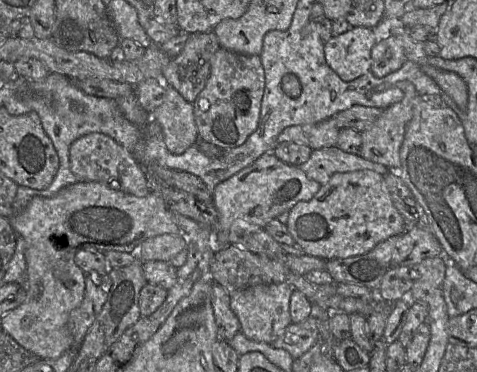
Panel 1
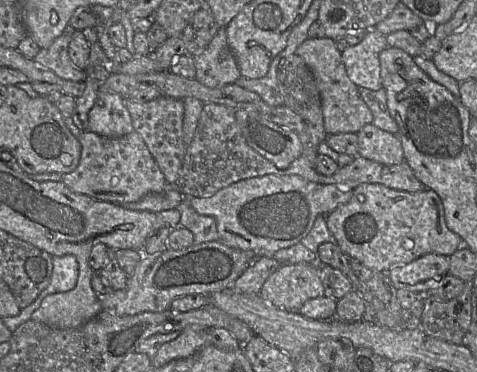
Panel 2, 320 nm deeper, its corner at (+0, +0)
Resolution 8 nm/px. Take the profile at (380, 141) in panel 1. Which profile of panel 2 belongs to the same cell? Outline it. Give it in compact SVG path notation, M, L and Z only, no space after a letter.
M371 123L359 130L357 136L359 156L384 165L396 165L404 161L402 144L396 134Z

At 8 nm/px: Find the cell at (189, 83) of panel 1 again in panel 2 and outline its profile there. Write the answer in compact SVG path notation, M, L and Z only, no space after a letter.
M220 28L209 45L193 55L195 79L209 88L221 88L235 84L241 72L226 37L225 28Z

